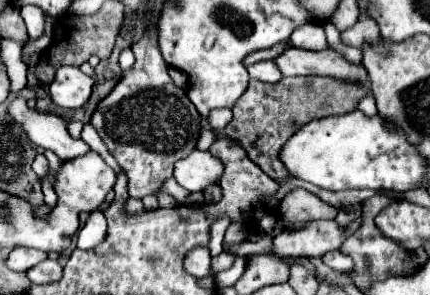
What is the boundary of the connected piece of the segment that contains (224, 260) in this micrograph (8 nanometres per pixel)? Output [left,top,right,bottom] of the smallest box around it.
[212,253,234,273]

